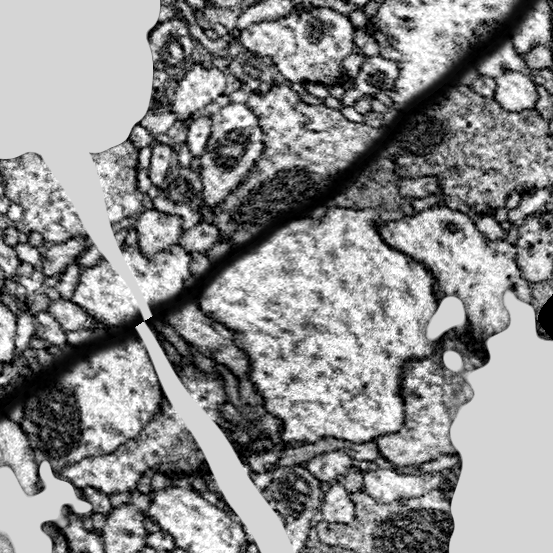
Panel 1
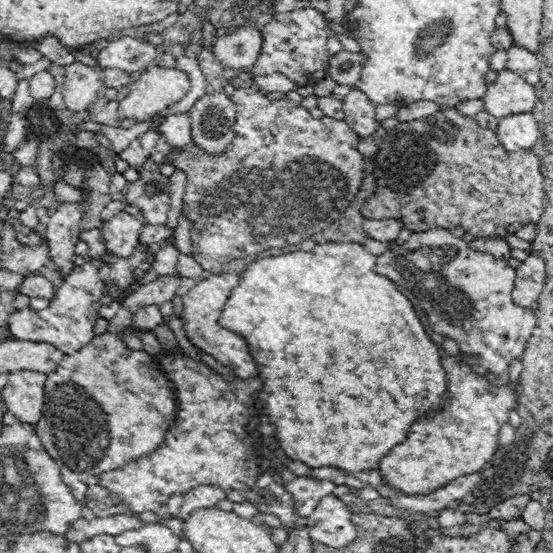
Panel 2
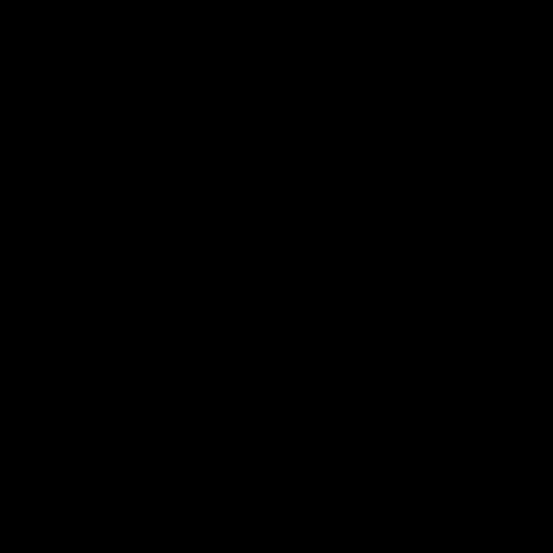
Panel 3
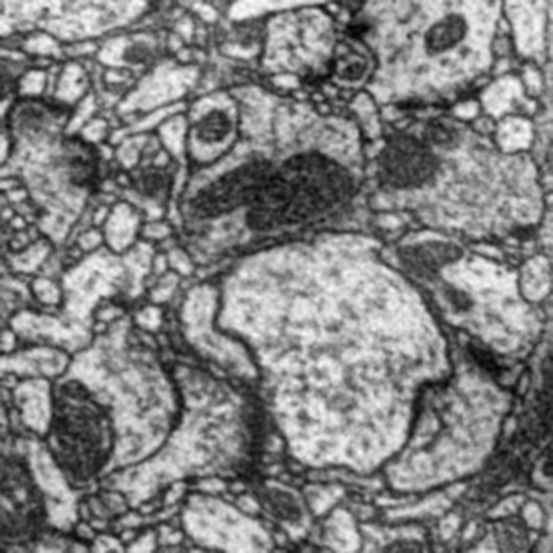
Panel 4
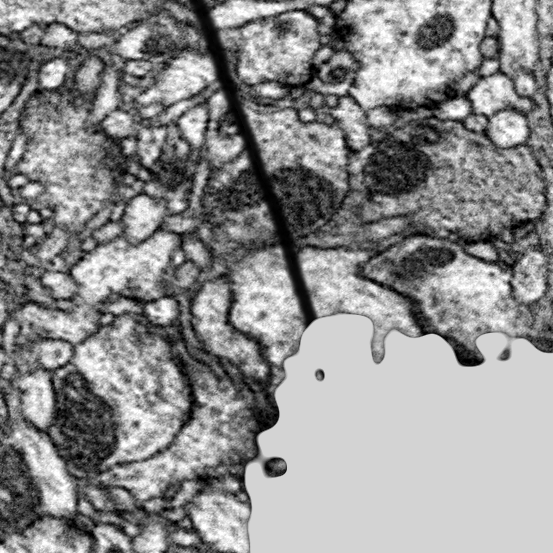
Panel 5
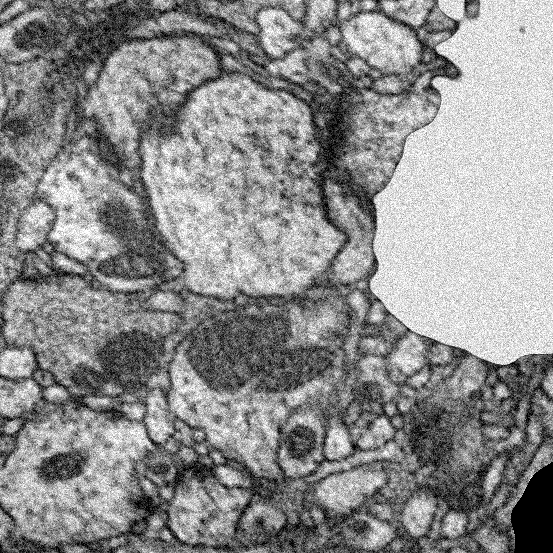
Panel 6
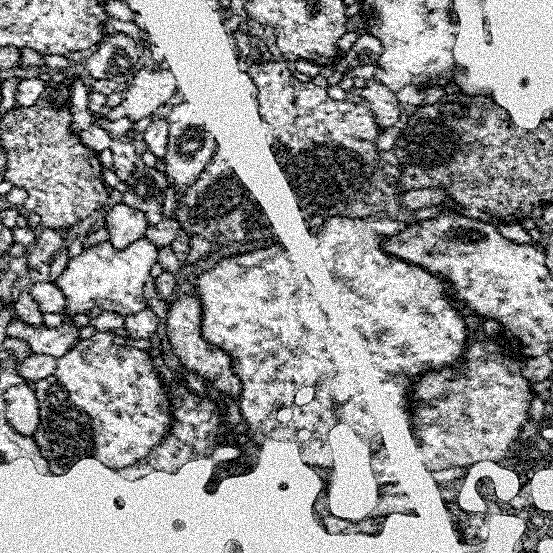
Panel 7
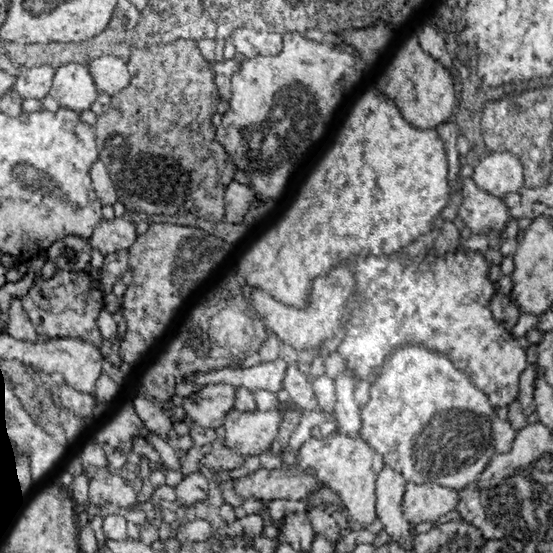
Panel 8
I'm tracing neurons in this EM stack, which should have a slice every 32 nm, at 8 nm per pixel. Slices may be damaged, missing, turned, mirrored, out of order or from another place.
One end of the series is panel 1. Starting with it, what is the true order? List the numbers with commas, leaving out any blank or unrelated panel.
1, 7, 5, 4, 6, 2, 8

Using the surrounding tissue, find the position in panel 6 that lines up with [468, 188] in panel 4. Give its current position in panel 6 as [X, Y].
[73, 326]

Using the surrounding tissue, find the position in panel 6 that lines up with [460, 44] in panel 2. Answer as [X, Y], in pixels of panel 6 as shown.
[43, 450]

